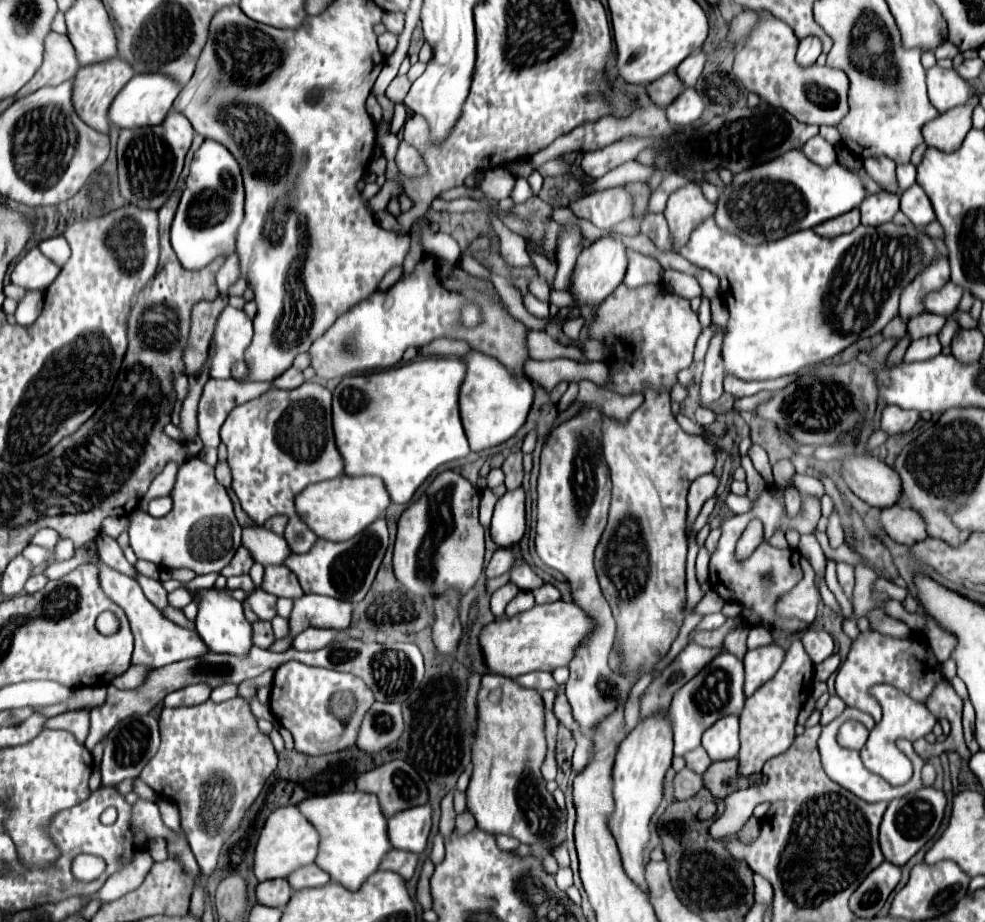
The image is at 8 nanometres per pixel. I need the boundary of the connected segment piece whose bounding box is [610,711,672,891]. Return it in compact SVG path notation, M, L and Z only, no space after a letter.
M664 711L664 715L656 715L656 719L644 719L644 723L638 723L634 731L630 731L628 737L622 741L614 763L612 779L614 779L616 809L614 815L610 817L610 831L618 843L626 875L636 885L640 885L642 891L646 891L642 853L650 839L648 825L652 813L662 801L662 781L670 765L672 765L672 721L668 717L668 711Z

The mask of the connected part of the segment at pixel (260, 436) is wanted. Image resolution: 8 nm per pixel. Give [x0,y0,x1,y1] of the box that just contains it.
[220,381,344,553]

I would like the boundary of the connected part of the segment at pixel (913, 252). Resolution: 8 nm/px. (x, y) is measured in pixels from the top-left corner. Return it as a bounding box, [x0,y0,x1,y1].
[680,217,938,381]

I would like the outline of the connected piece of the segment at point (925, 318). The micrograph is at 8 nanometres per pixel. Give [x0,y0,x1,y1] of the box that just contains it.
[908,313,946,339]

